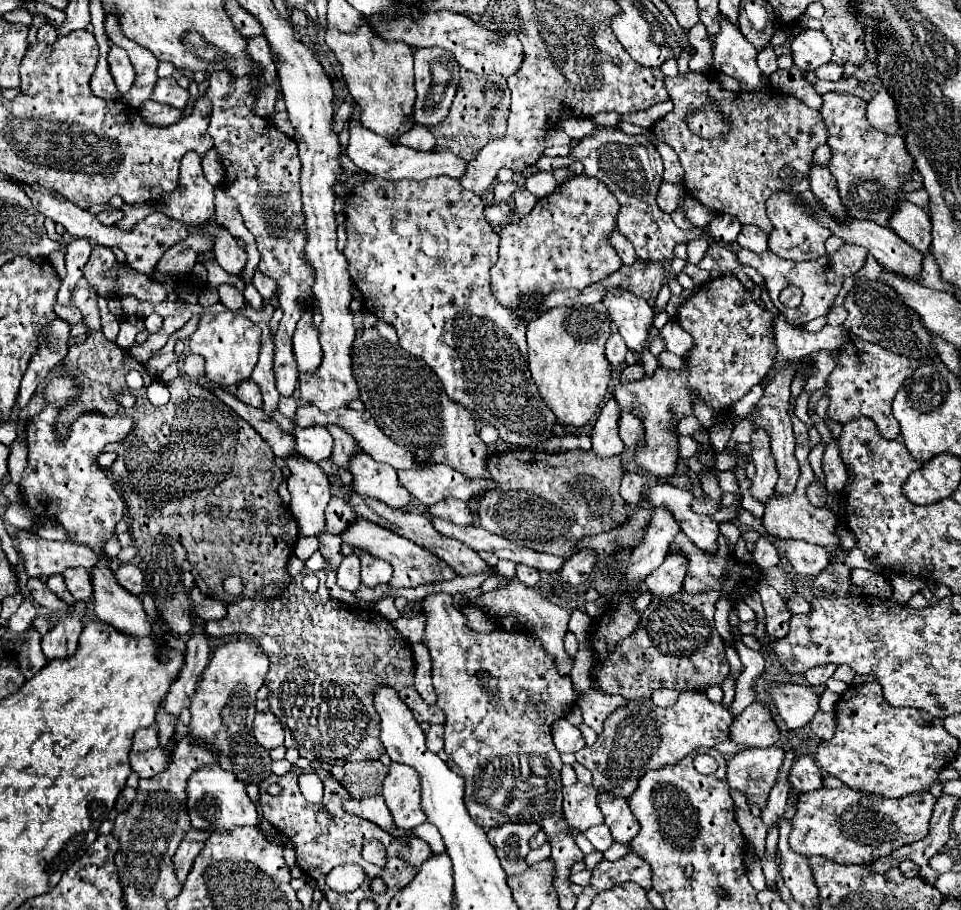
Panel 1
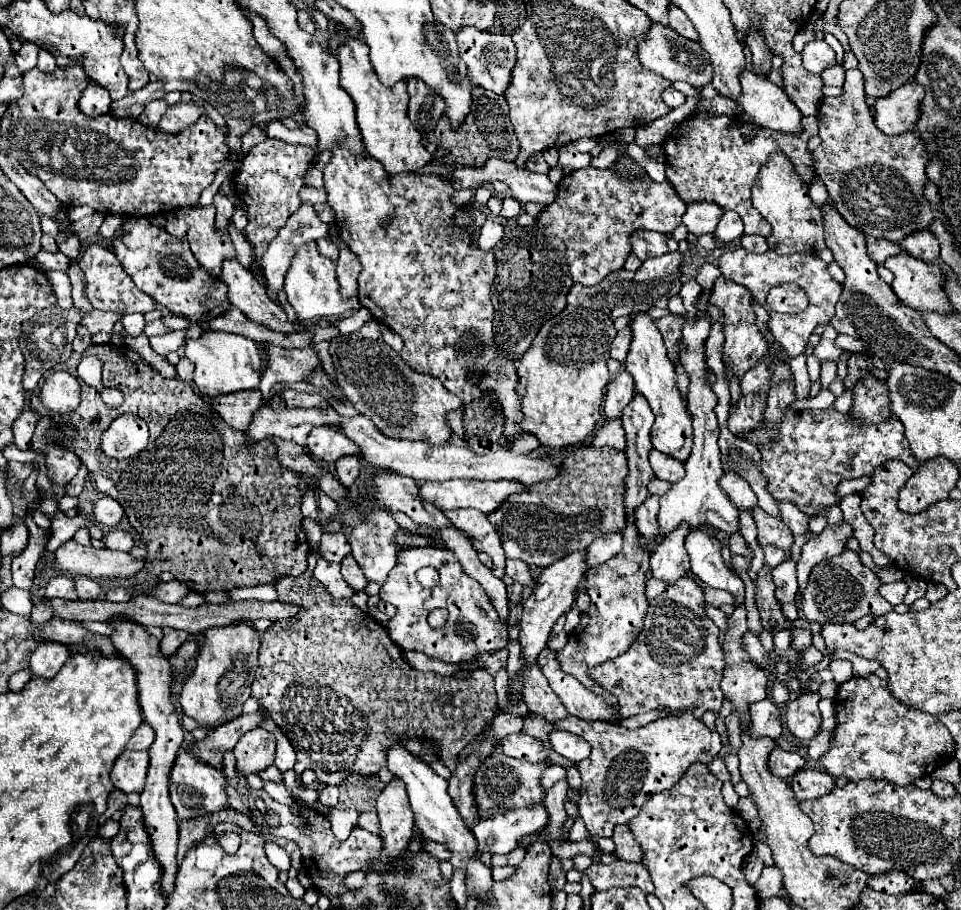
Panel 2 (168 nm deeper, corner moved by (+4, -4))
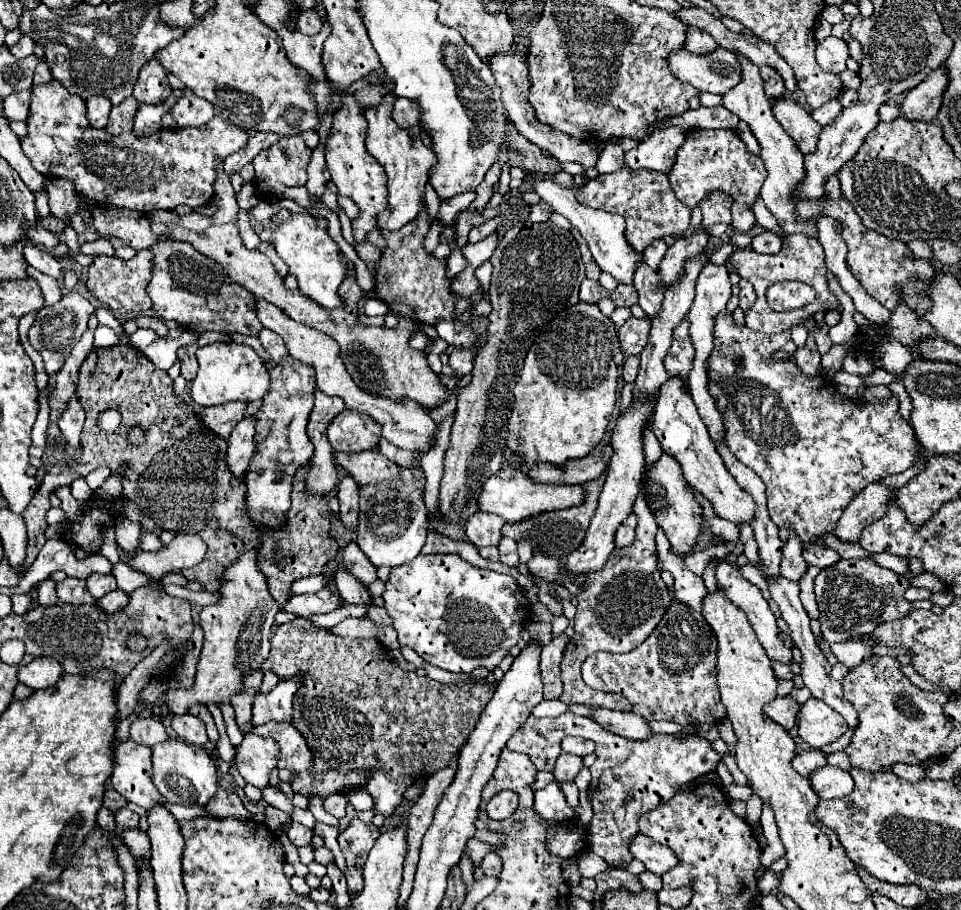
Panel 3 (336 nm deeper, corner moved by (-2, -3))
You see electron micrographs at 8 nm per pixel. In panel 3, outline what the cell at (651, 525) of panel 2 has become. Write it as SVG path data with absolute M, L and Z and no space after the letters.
M661 529L657 531L655 541L657 541L657 557L661 563L661 569L669 571L675 579L675 599L689 605L695 611L701 611L701 601L705 599L705 593L709 593L707 587L703 585L703 579L697 577L695 573L691 573L685 567L681 557L671 553L671 549L669 549L671 545L669 545L665 533L661 533Z

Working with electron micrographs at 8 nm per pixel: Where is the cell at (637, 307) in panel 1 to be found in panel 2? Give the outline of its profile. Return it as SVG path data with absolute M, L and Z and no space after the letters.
M647 314L633 316L633 322L629 324L633 340L631 350L627 354L627 370L631 370L631 376L635 380L635 388L649 400L651 410L655 414L655 422L651 428L651 444L655 450L679 460L687 462L693 446L693 428L691 428L691 416L687 412L687 406L683 402L681 392L677 390L677 374L675 364L667 358L667 350L663 346L661 334L655 326L655 322Z

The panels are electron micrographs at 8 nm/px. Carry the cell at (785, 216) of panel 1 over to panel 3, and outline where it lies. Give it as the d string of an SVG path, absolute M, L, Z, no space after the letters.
M737 53L737 61L741 65L741 81L735 85L735 89L731 89L729 93L723 95L723 105L729 111L733 111L735 115L739 115L739 119L743 119L751 127L753 135L757 137L757 141L761 145L761 157L763 157L765 169L767 169L767 179L761 187L761 199L765 201L765 207L773 213L773 217L777 219L777 223L785 235L805 233L809 237L817 237L815 221L797 221L797 213L795 213L799 199L793 197L793 189L797 189L797 185L801 185L801 177L805 177L803 153L797 149L795 141L785 133L785 129L777 123L777 119L771 111L771 103L763 91L759 67L753 65L747 57L741 57L739 53Z

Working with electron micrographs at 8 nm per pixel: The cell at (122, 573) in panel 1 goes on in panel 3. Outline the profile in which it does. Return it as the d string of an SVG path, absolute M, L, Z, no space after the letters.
M115 589L113 593L107 593L105 597L99 599L99 607L105 609L107 613L117 613L121 609L125 609L125 605L129 605L129 593L121 591L121 589Z

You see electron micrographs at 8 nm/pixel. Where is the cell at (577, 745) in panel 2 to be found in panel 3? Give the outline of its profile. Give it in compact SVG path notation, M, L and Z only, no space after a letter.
M565 737L561 741L561 747L565 753L571 753L571 755L579 755L579 757L585 757L585 755L591 755L595 751L595 743L589 741L589 739L583 739L583 737Z

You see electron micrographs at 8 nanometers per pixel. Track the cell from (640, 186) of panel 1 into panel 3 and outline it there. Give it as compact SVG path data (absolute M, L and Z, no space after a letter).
M657 239L657 241L653 241L653 245L649 245L643 251L643 261L647 265L651 265L653 269L657 269L657 265L661 263L661 257L665 255L665 251L667 251L667 243L663 239Z

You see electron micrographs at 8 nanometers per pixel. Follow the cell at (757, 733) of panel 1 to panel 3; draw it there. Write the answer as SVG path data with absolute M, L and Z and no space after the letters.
M775 697L771 703L765 705L765 715L787 731L795 725L797 713L799 713L799 705L791 697Z

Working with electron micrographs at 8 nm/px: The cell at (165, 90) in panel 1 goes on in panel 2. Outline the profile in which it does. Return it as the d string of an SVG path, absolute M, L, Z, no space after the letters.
M161 98L161 100L153 100L153 102L149 102L147 106L145 106L145 110L141 112L141 116L139 116L139 122L143 124L143 126L157 126L159 124L159 120L161 120L161 116L163 116L163 110L167 110L167 102Z

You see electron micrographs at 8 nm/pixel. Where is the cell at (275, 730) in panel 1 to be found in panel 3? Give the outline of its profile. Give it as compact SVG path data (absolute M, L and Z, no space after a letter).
M251 731L237 747L235 767L247 783L263 789L269 783L271 769L277 765L277 757L279 757L277 741L273 741L271 737L261 737Z

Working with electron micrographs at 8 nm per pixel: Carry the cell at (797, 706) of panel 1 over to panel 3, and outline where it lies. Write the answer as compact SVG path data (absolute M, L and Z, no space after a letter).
M809 699L797 715L799 737L815 749L835 741L847 731L845 719L821 699Z

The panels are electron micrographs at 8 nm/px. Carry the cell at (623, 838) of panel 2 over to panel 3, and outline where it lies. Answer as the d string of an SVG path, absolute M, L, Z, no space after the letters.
M641 833L633 837L633 841L629 841L629 851L633 853L635 859L639 859L645 865L647 871L655 875L663 875L665 871L677 865L677 857L669 847L655 843Z

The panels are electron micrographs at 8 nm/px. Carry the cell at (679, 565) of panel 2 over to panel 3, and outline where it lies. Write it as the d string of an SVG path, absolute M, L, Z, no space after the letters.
M663 453L659 461L645 475L645 487L647 487L649 507L655 513L659 527L665 531L671 543L671 551L677 557L685 557L697 545L701 533L701 505L695 501L691 489L687 487L687 481L681 473L681 465L673 457Z

